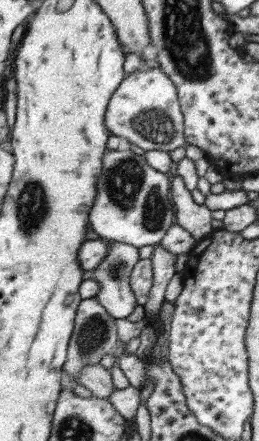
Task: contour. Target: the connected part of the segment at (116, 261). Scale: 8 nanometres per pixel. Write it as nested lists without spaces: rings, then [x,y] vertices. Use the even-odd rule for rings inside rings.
[[[117,241],[107,242],[107,246],[109,247],[105,255],[91,271],[91,279],[98,283],[95,297],[97,303],[102,305],[111,317],[121,319],[127,317],[138,305],[129,287],[129,274],[138,260],[137,248]]]

